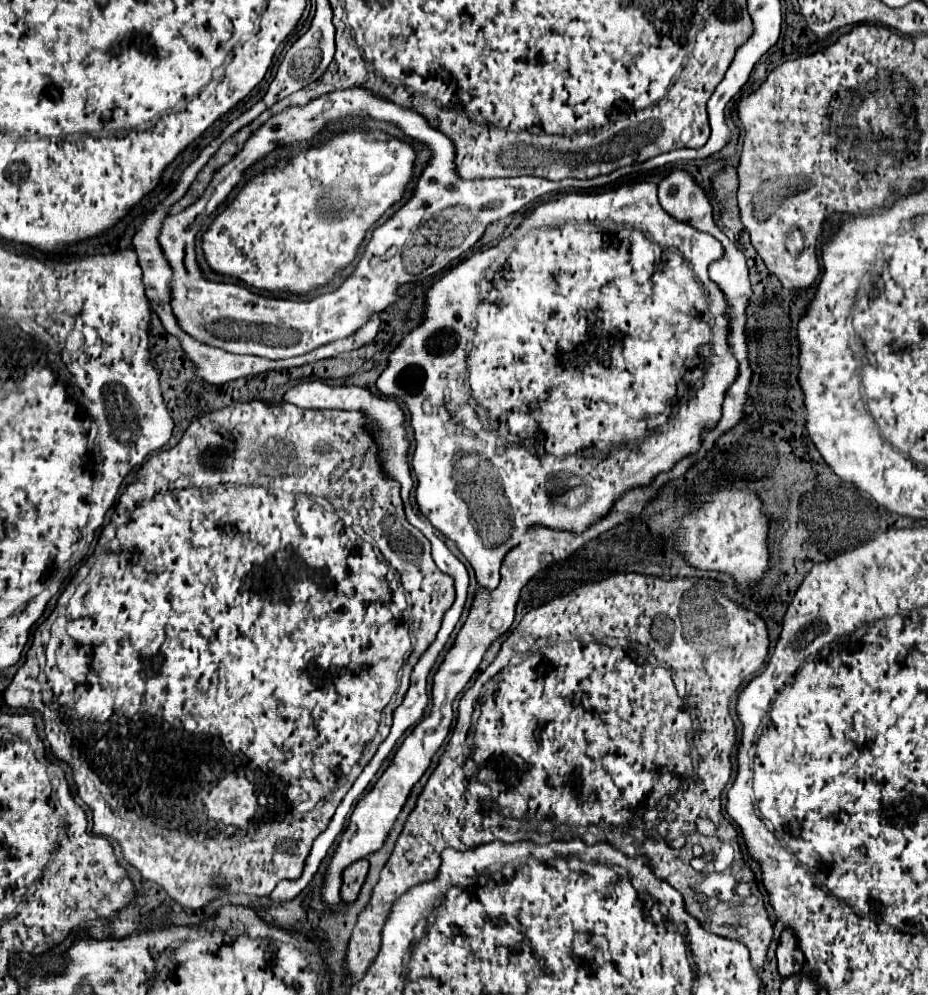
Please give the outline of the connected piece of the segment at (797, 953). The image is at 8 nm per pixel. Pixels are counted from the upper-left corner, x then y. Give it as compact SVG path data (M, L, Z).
M785 928L781 938L779 938L779 946L777 946L777 962L779 962L779 974L781 976L791 976L801 972L803 968L803 952L797 944L797 936L791 928Z

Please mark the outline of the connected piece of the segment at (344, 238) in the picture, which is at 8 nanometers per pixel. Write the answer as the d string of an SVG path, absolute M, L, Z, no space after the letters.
M347 130L345 134L339 134L335 138L331 138L329 142L319 144L319 148L309 148L303 154L297 154L291 158L291 162L283 168L283 170L267 170L263 174L259 174L255 180L251 180L237 196L235 200L213 220L213 224L209 226L209 230L203 234L203 252L205 258L209 262L209 266L219 272L219 274L227 274L233 278L243 280L245 284L253 286L253 288L263 288L263 290L285 290L291 294L307 294L311 290L315 290L317 286L323 286L327 280L331 280L331 276L339 270L343 270L345 266L351 264L357 246L363 242L365 232L381 218L381 214L385 214L385 210L397 202L405 188L407 182L411 178L411 168L413 168L413 160L415 160L415 150L411 146L407 146L405 142L401 142L399 138L389 138L385 132L379 130Z

